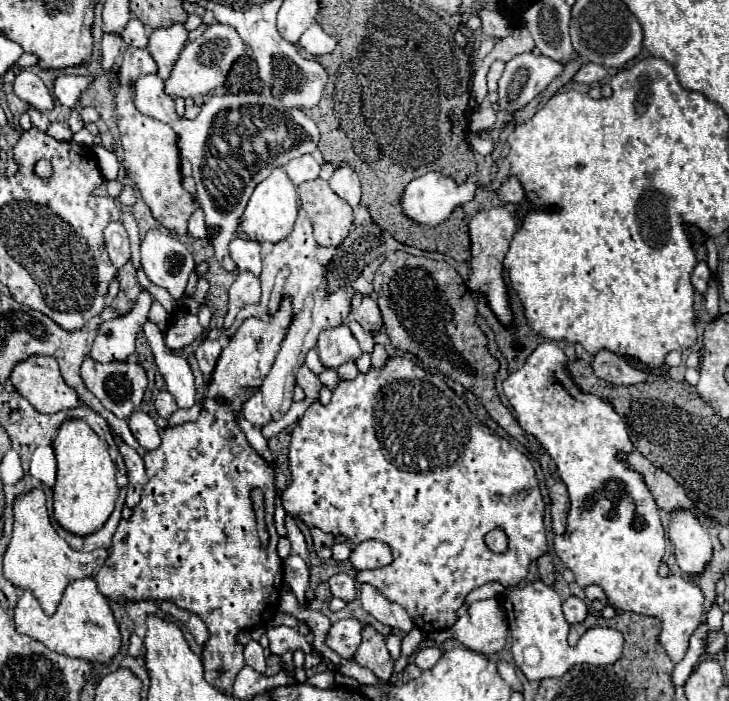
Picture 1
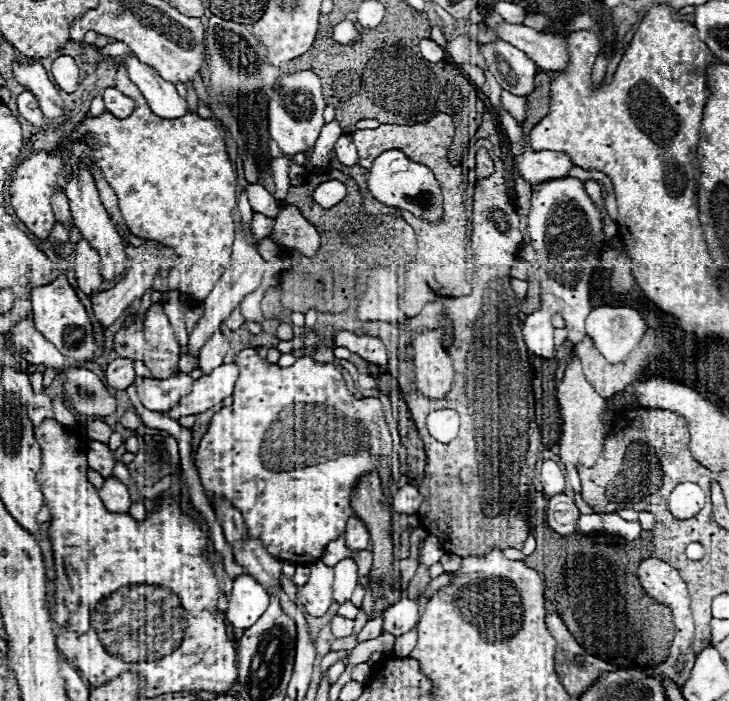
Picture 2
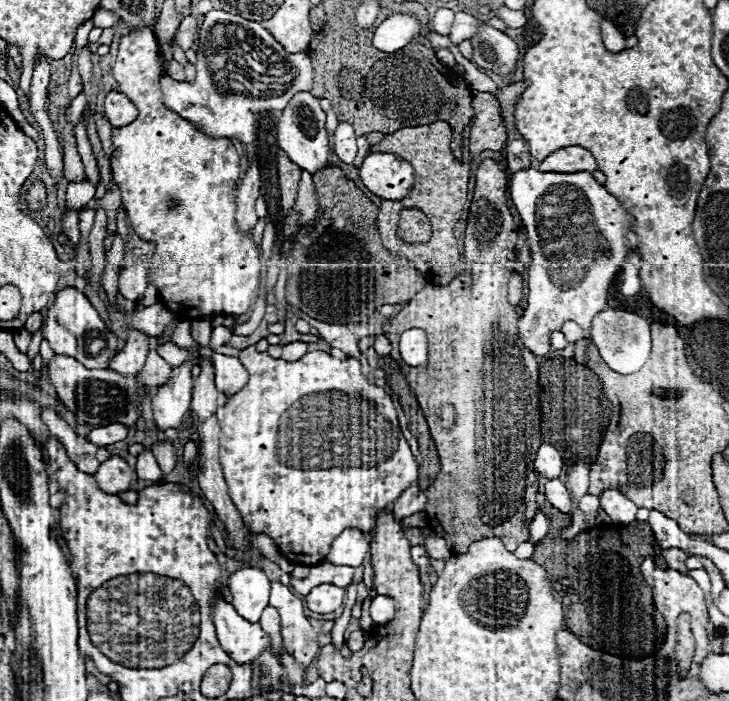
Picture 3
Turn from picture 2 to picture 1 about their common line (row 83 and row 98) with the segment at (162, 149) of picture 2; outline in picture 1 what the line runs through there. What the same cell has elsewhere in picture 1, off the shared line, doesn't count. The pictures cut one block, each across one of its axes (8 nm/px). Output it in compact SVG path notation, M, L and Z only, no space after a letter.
M128 48L124 52L119 66L120 90L114 100L120 142L124 148L124 166L126 166L128 176L136 182L144 202L152 210L152 216L160 224L164 224L168 230L186 234L186 222L188 222L190 214L198 208L198 202L180 184L182 176L180 176L180 152L178 152L178 144L176 144L178 138L168 124L140 114L132 104L132 92L128 88L130 78L146 76L146 74L152 74L154 70L156 70L156 64L152 64L152 58L148 56L146 50Z

